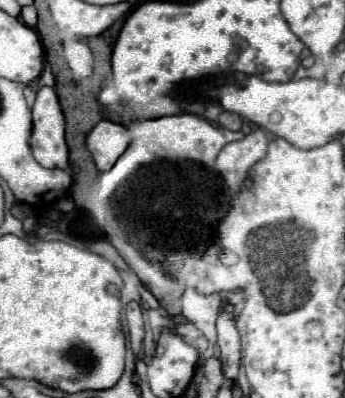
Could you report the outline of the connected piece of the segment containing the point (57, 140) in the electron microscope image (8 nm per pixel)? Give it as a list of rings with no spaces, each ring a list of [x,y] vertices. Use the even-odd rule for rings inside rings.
[[[49,86],[39,88],[33,104],[31,150],[35,160],[45,168],[69,168],[63,112],[55,90]]]

